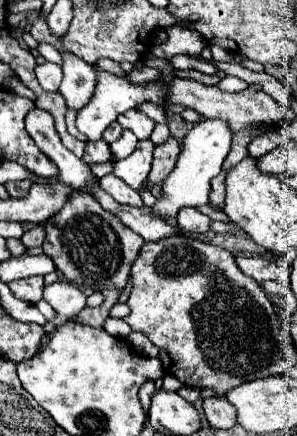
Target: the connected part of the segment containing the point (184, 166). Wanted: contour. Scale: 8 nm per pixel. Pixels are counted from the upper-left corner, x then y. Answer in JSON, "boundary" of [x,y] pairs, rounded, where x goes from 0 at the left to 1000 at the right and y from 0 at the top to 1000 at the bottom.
{"boundary":[[[687,273],[653,287],[653,296],[620,314],[613,346],[599,356],[599,374],[586,392],[552,411],[545,420],[545,452],[512,475],[512,484],[539,498],[599,489],[606,475],[673,475],[700,466],[707,443],[707,415],[747,392],[747,374],[761,356],[774,351],[781,333],[781,300],[761,278],[747,273]]]}

